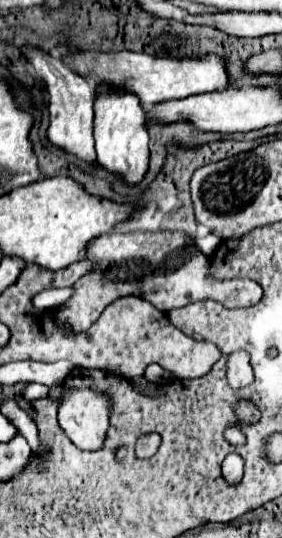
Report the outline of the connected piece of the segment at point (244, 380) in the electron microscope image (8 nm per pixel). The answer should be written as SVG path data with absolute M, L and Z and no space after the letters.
M237 351L227 358L227 379L235 390L253 382L253 370L246 351Z

